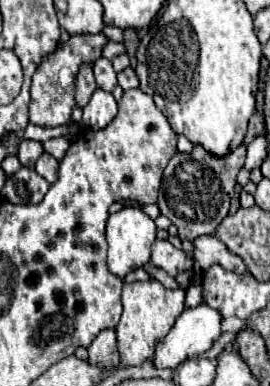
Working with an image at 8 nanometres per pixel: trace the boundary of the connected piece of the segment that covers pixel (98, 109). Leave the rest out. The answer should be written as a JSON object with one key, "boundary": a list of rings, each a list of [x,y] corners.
{"boundary":[[[96,90],[90,98],[90,102],[84,106],[82,124],[92,130],[104,128],[106,124],[110,124],[110,120],[116,116],[116,112],[118,112],[118,108],[116,108],[114,96],[110,92]]]}

